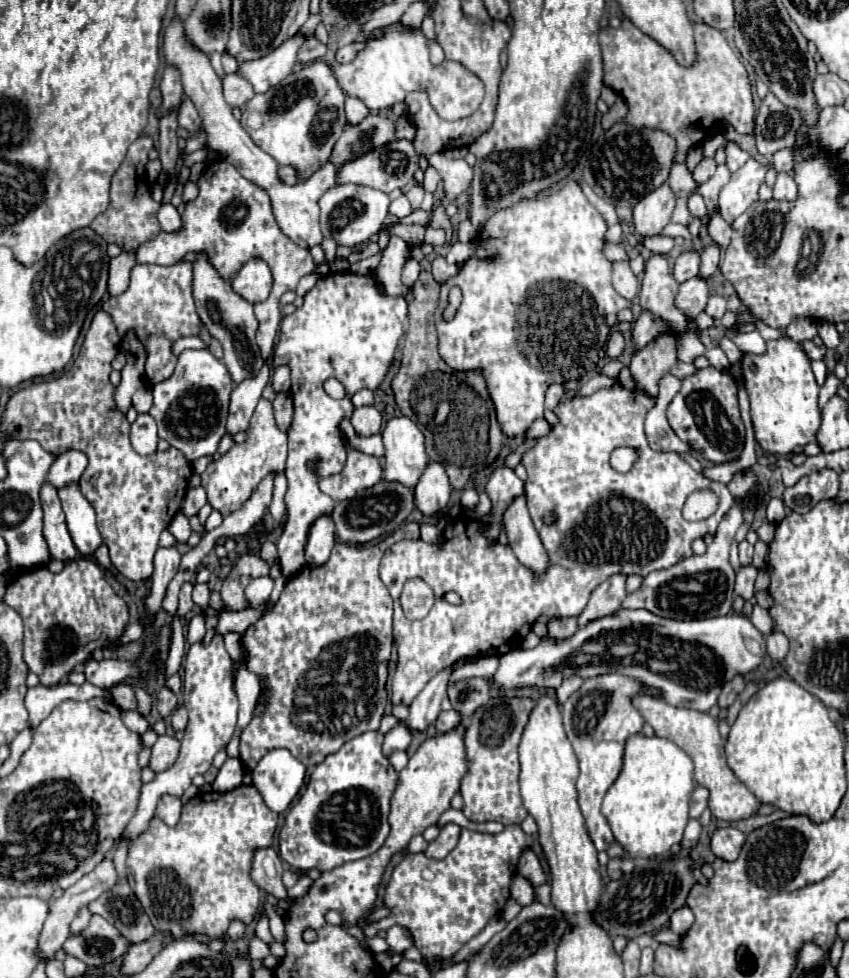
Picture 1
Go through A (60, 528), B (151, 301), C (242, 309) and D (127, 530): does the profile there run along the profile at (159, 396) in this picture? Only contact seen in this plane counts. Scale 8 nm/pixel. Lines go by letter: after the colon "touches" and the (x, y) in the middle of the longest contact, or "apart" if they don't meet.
A: apart
B: touches (169, 376)
C: touches (228, 370)
D: touches (182, 452)

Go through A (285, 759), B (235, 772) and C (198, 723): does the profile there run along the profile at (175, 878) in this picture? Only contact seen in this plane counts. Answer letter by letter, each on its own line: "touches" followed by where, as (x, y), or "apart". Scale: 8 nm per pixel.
A: touches (264, 799)
B: touches (227, 790)
C: touches (145, 830)

